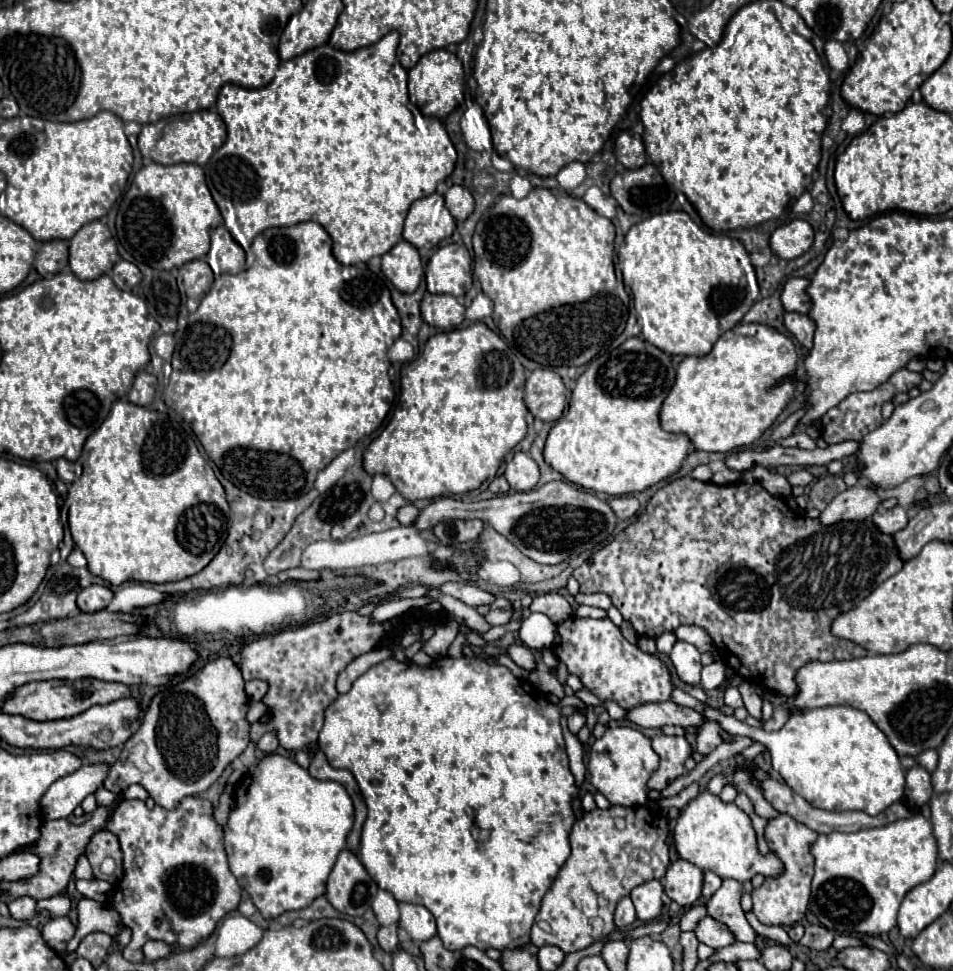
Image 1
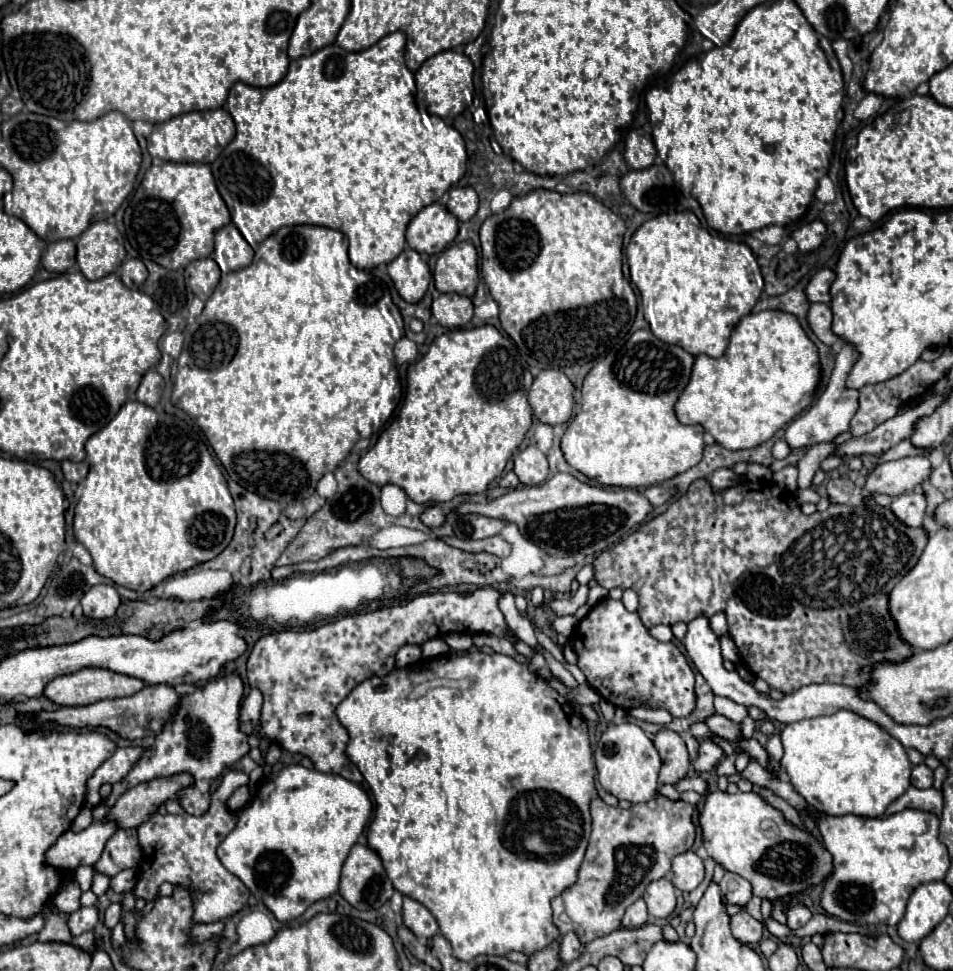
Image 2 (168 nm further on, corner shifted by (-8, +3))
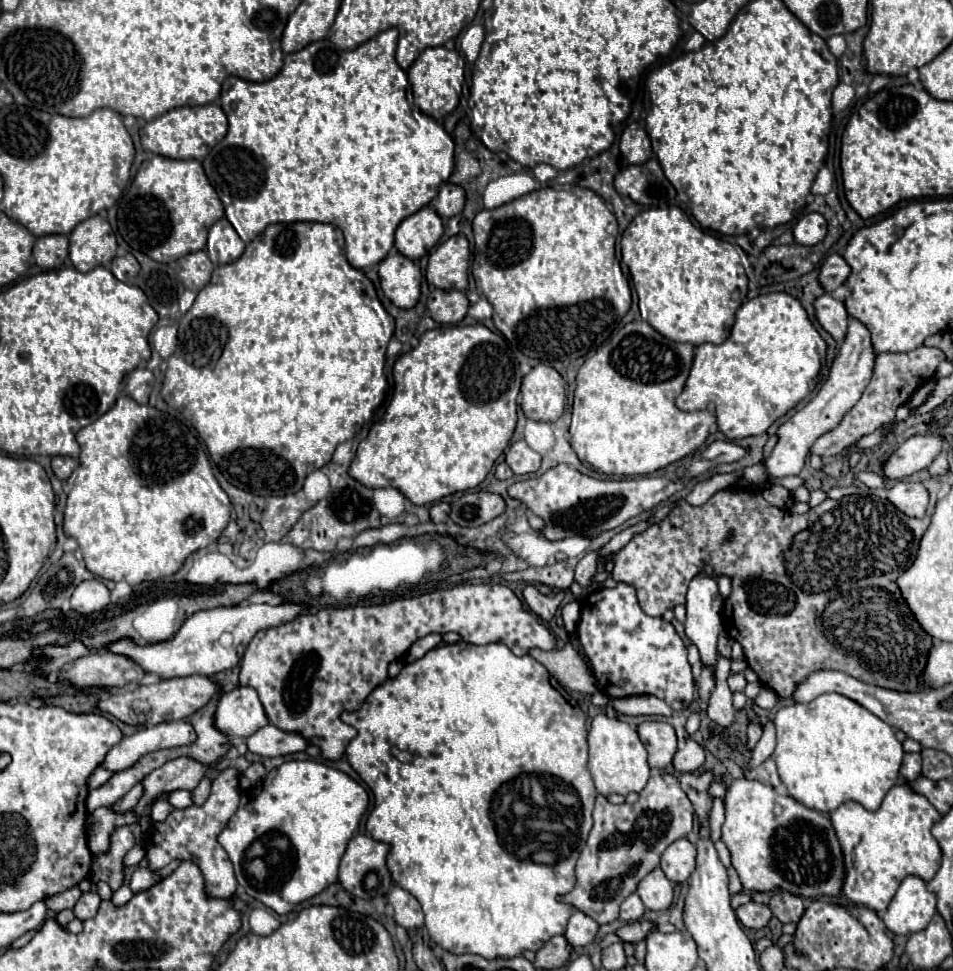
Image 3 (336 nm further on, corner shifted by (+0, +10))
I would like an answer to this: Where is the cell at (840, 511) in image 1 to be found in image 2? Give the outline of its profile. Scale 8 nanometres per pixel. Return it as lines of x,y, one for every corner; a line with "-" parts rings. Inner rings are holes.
911,456
879,464
867,478
863,488
863,502
871,500
871,494
881,492
891,498
915,490
931,474
931,462
927,456

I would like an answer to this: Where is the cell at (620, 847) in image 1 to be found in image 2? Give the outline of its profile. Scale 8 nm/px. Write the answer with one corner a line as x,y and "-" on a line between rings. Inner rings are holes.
659,792
649,802
635,804
629,810
607,806
601,798
595,798
591,802
591,816
593,816
593,830
591,830
585,860
579,868
579,878
571,888
567,888
563,894
559,894
551,904
553,906
553,922
557,924
561,934
567,934
569,930
573,930
573,932
577,932
581,942
591,942
595,938
607,936
613,930
617,930
621,926
621,918
623,918
625,910
637,898
643,896
649,882
667,876
671,870
671,860
677,854
687,852
697,838
695,806
681,800
681,798
671,800

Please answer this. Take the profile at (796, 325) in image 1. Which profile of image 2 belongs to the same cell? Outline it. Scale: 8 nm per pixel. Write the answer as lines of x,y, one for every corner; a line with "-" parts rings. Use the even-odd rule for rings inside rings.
811,304
809,308
809,326
811,330
817,334
817,338
827,344
827,346
833,346
839,336
833,334
831,330
831,322
833,322
833,312
831,312
831,306
829,304

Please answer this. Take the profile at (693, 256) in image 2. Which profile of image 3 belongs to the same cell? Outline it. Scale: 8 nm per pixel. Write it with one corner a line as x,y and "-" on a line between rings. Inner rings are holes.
669,206
641,211
641,213
631,221
631,225
625,229
625,233
623,233
621,237
621,253
622,262
629,267
633,285
635,289
637,289
640,315
643,321
649,323
655,331
659,331
659,333
665,335
667,339
681,341
681,343
691,343
691,345
701,345
701,343
719,345
719,343
723,343
723,341
729,337
729,331
731,331
733,319
735,319
735,311
737,311
739,305
747,299
748,293
748,278
742,264
750,264
749,255
740,246
713,237
711,233
705,233
701,227
693,225
693,221
685,215
683,209
679,209
677,206

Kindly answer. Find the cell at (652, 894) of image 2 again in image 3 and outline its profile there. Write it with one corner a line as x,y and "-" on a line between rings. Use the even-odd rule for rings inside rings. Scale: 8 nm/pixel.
657,867
647,877
641,879
637,887
637,895
643,905
651,911
665,911
673,903
673,885
665,877
665,873

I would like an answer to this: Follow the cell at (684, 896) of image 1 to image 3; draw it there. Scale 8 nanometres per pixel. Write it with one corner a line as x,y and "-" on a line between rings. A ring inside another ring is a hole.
677,839
665,849
659,867
663,869
669,881
683,883
695,871
695,855
695,845
689,839

